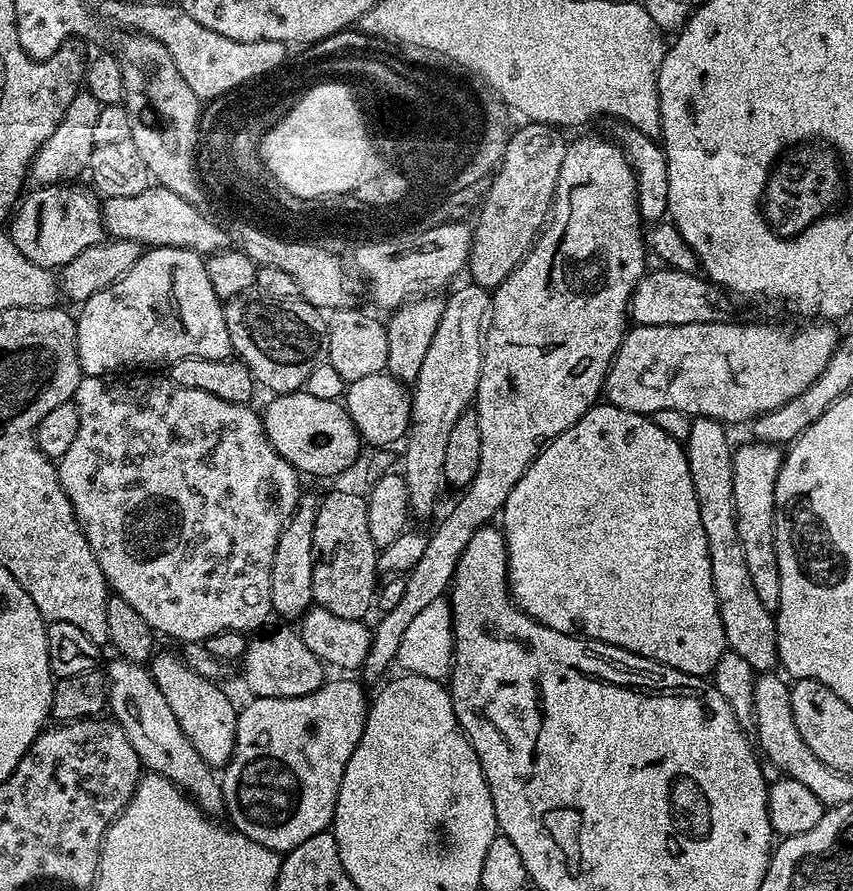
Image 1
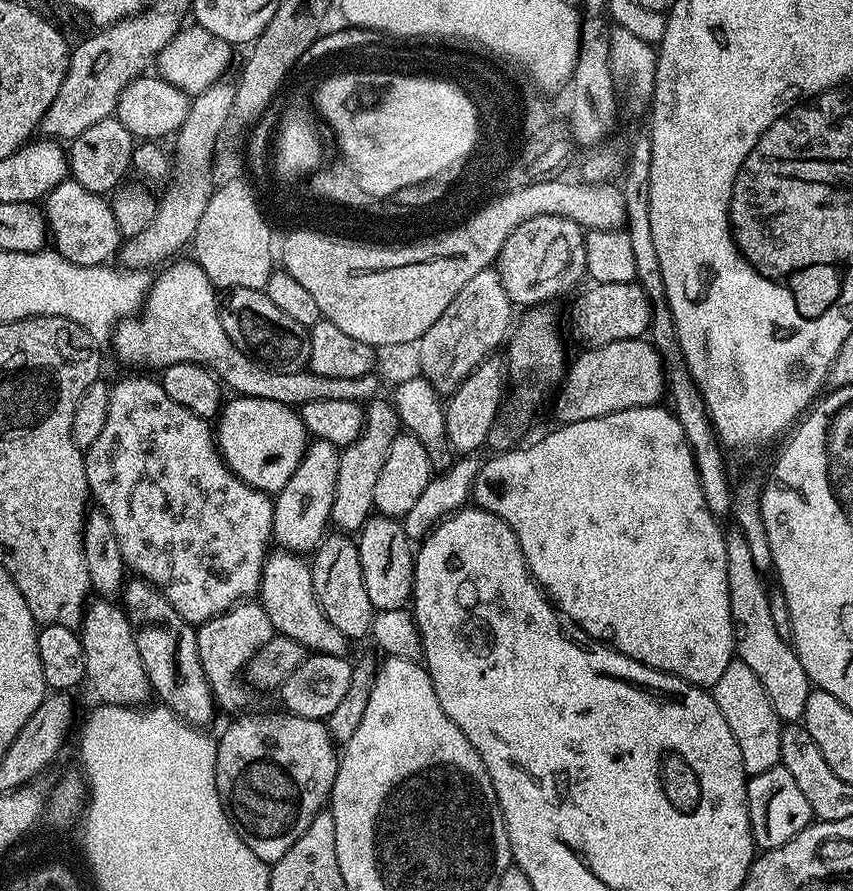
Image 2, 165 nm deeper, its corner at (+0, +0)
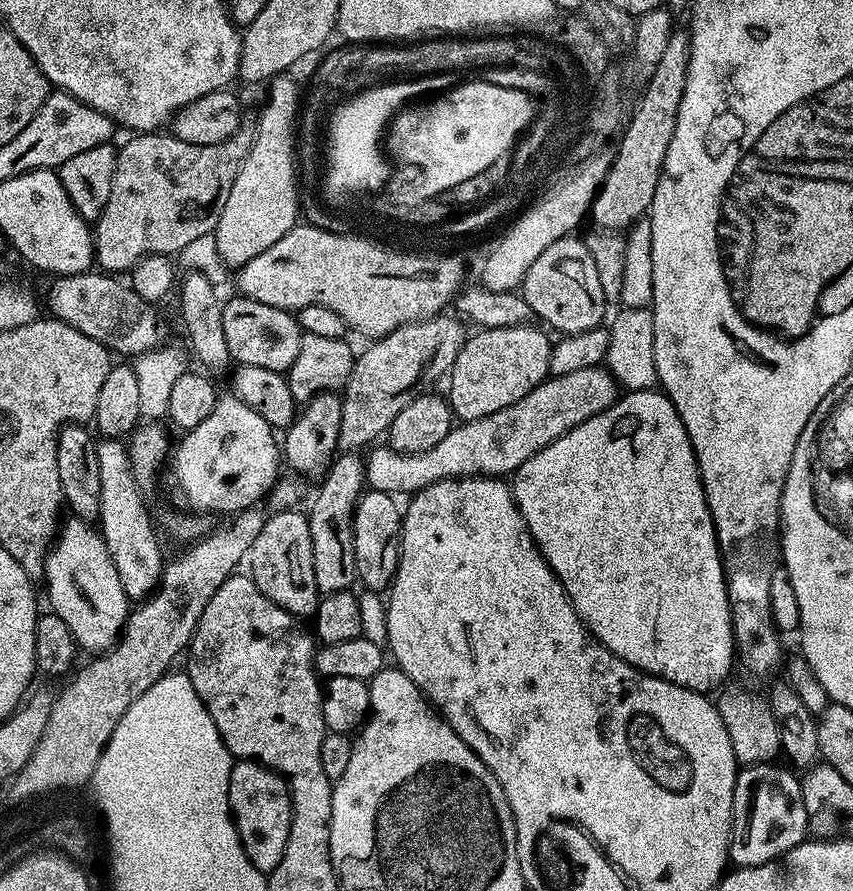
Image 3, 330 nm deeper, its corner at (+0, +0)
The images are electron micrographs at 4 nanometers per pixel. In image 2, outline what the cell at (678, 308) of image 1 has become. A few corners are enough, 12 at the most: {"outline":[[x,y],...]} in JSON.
{"outline":[[637,282],[593,283],[568,312],[581,349],[649,331]]}

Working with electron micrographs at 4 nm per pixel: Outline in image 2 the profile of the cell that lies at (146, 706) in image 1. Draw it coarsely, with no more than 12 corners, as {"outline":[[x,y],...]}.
{"outline":[[93,599],[78,631],[105,704],[147,705],[152,684],[123,607]]}

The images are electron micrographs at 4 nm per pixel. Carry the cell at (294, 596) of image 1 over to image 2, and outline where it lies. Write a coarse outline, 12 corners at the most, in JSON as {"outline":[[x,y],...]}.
{"outline":[[313,439],[275,493],[272,539],[312,554],[330,528],[341,449]]}

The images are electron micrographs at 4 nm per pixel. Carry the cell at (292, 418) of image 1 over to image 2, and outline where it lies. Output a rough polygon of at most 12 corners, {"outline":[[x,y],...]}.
{"outline":[[229,399],[216,447],[242,482],[280,492],[310,443],[295,407]]}

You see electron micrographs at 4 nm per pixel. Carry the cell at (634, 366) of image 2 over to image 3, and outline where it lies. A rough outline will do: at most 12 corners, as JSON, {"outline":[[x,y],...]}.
{"outline":[[607,367],[553,376],[437,446],[365,457],[376,492],[502,478],[618,399]]}

